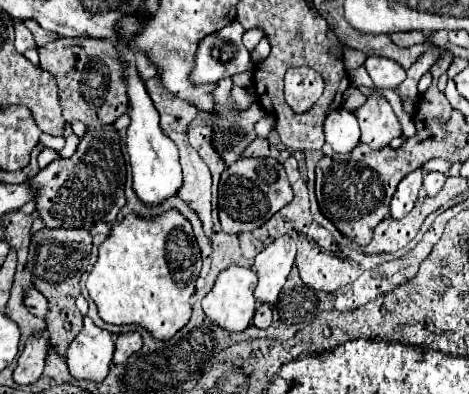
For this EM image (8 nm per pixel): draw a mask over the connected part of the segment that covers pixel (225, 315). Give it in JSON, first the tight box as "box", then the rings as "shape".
{"box":[202,266,256,332],"shape":[[[228,266],[222,270],[216,278],[214,288],[204,296],[202,308],[204,312],[220,324],[228,332],[240,332],[250,326],[254,310],[256,310],[256,298],[254,298],[254,288],[256,288],[256,270],[254,268],[242,268],[242,266]]]}

